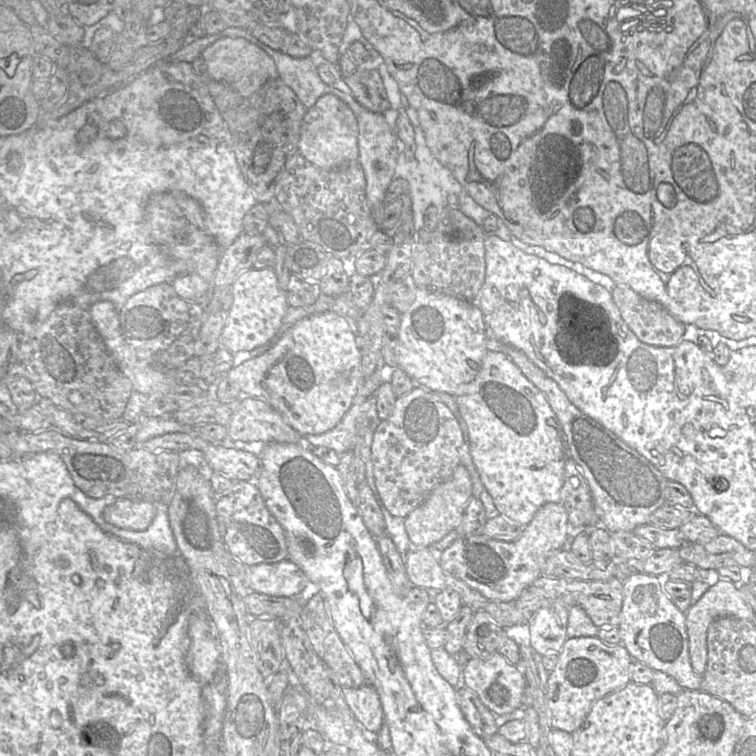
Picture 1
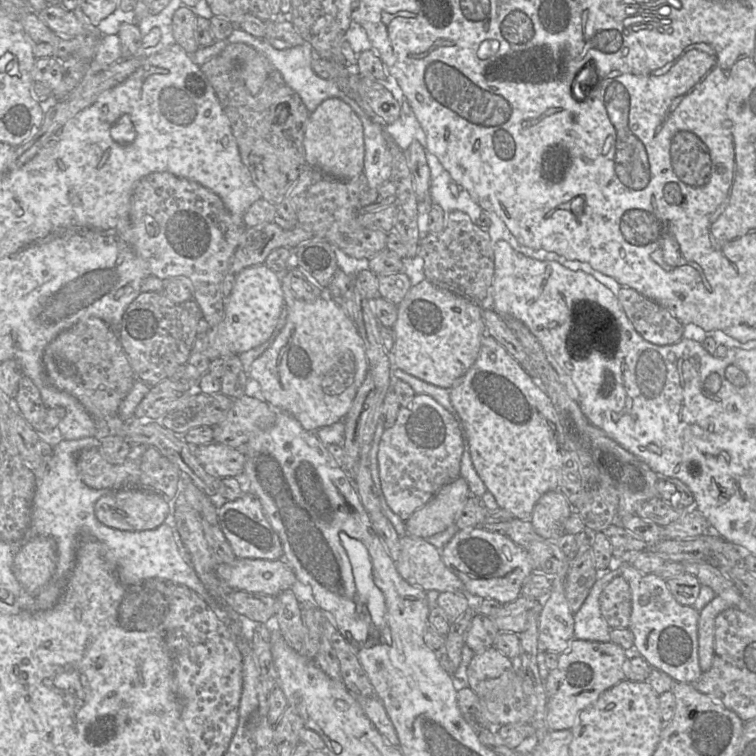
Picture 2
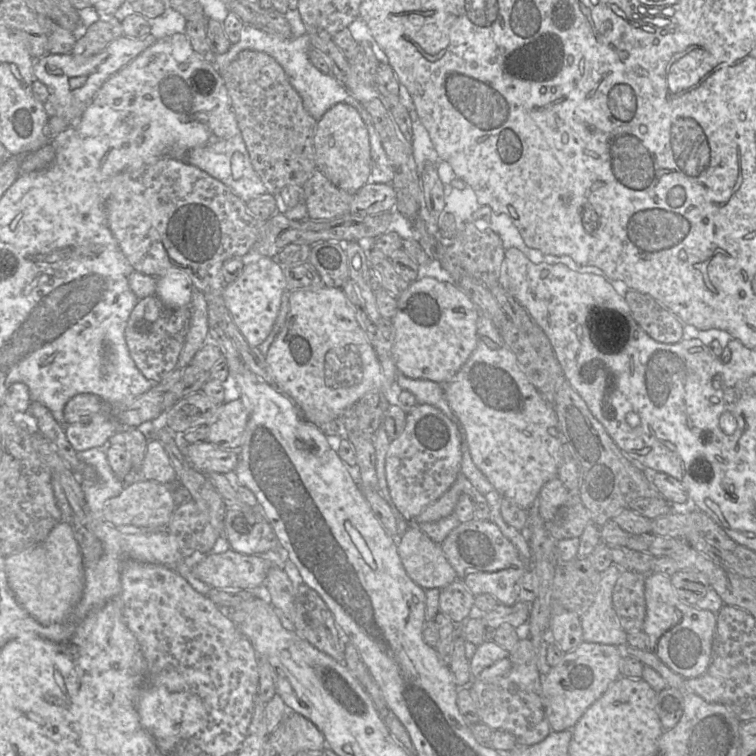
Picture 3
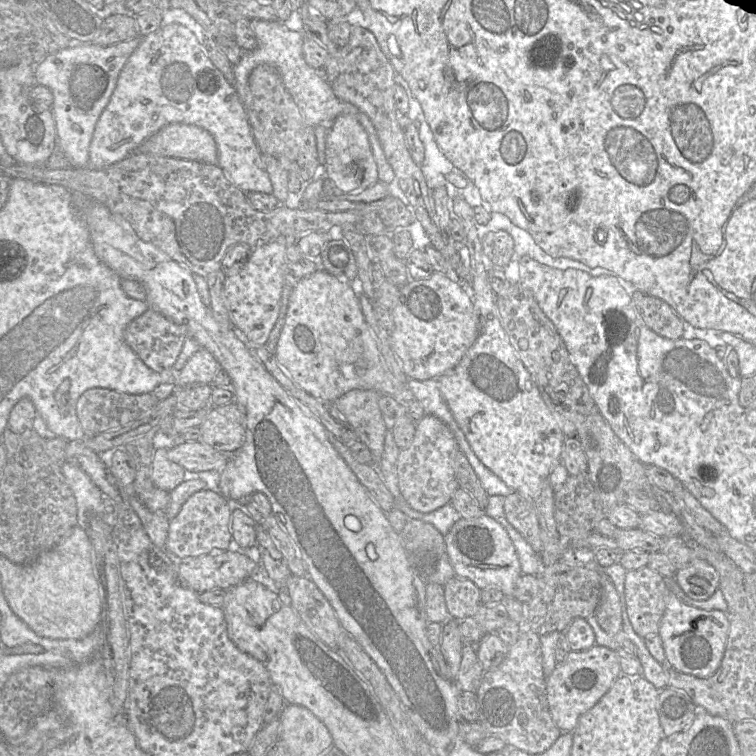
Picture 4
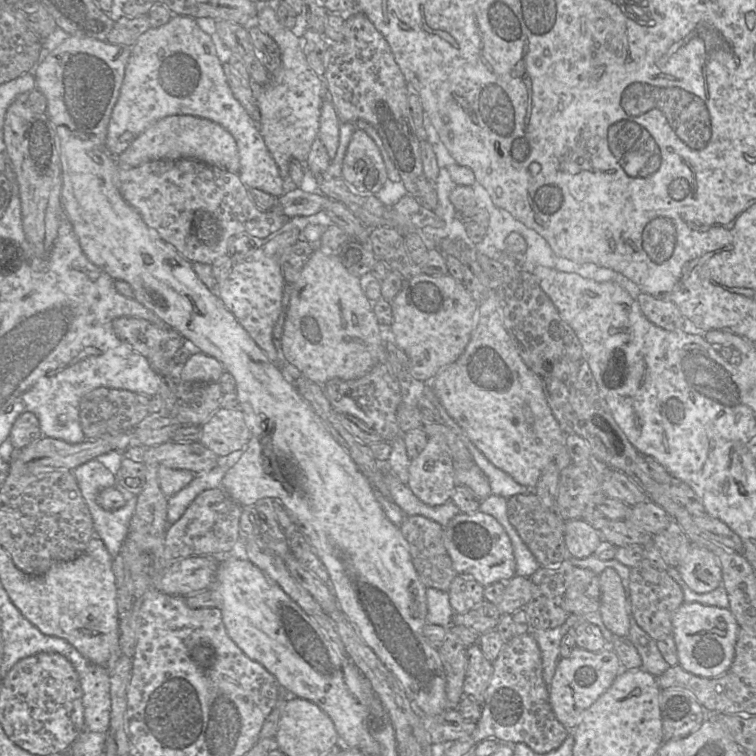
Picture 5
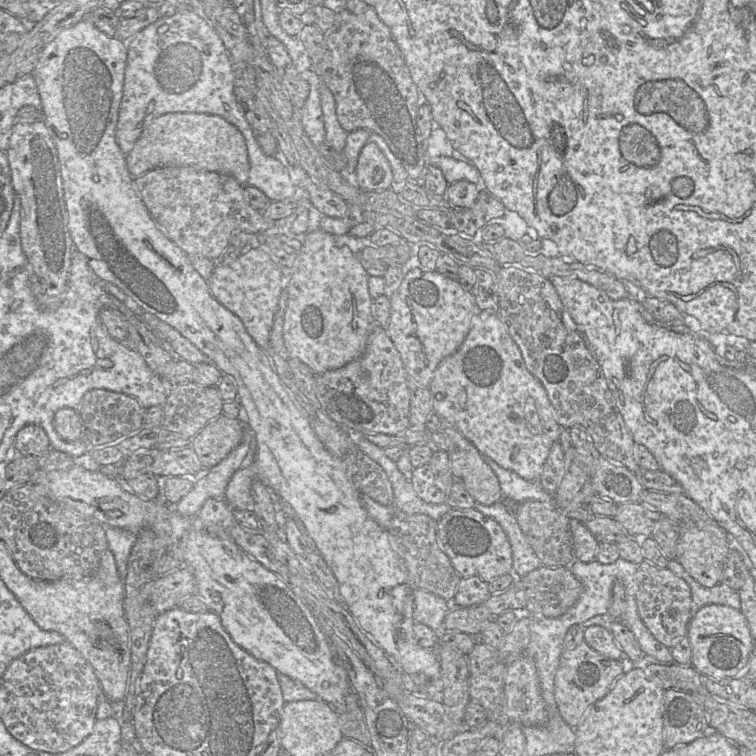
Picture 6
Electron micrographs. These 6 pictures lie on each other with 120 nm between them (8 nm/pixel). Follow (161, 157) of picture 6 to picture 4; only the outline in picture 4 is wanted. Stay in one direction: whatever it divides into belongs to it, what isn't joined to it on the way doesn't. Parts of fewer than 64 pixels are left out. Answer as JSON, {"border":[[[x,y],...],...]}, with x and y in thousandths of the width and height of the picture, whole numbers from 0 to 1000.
{"border":[[[225,163],[197,180],[177,201],[287,218],[280,179],[258,165]]]}

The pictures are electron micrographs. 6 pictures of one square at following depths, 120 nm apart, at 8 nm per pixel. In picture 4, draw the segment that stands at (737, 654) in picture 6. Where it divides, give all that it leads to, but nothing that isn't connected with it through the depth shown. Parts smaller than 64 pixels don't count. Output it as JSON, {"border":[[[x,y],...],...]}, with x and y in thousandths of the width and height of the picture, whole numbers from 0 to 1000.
{"border":[[[885,780],[870,840],[881,872],[890,885],[925,897],[942,894],[958,868],[964,836],[964,813],[952,807],[933,807],[911,802]]]}

